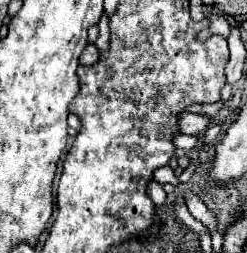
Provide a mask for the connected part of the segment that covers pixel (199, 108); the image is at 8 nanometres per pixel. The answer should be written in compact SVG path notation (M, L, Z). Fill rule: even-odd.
M219 100L216 103L204 104L204 105L191 105L184 110L187 113L199 113L199 114L208 114L212 117L215 117L218 112L223 108L224 102Z

